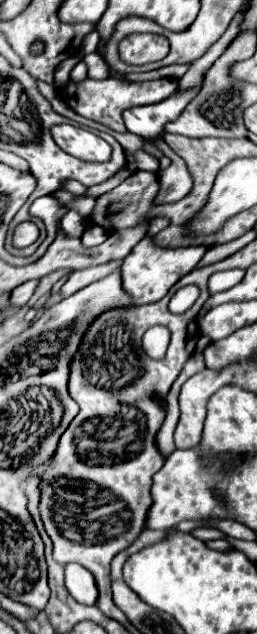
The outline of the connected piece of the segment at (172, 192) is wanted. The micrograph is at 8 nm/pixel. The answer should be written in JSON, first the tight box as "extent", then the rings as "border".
{"extent":[148,138,193,204],"border":[[[164,138],[148,140],[152,142],[164,156],[170,158],[170,166],[160,170],[157,174],[160,190],[154,199],[155,204],[167,204],[180,200],[180,196],[186,196],[193,187],[193,179],[182,158],[176,152],[170,150],[170,146],[164,142]]]}

